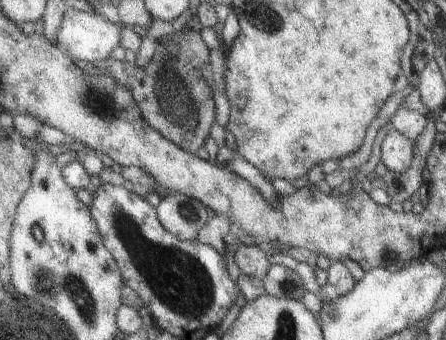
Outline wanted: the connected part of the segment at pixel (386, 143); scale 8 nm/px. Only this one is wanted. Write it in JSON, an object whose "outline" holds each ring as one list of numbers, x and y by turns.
{"outline":[[392,130,382,142,382,162,398,173,411,170,415,164,415,142,399,130]]}

